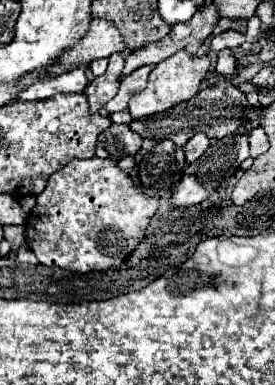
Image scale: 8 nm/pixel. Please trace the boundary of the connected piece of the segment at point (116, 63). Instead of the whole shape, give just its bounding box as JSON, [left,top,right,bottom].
[82,53,124,115]

